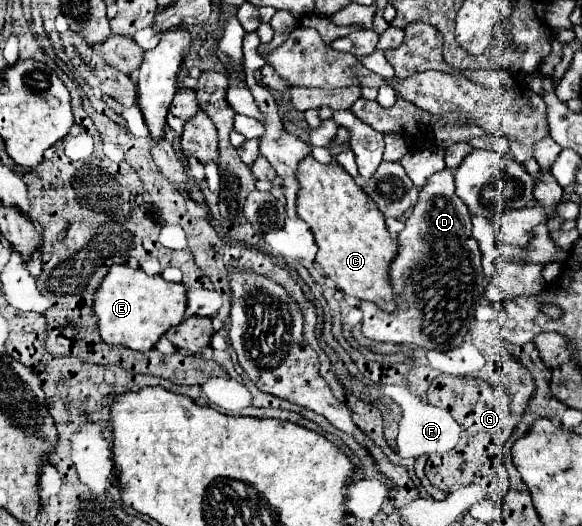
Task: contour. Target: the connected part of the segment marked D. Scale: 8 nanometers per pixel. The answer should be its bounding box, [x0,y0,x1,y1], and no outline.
[360,168,484,350]

